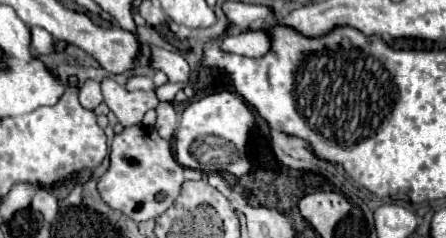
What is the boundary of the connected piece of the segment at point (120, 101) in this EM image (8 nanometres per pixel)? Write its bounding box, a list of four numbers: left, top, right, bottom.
[101,77,159,127]

